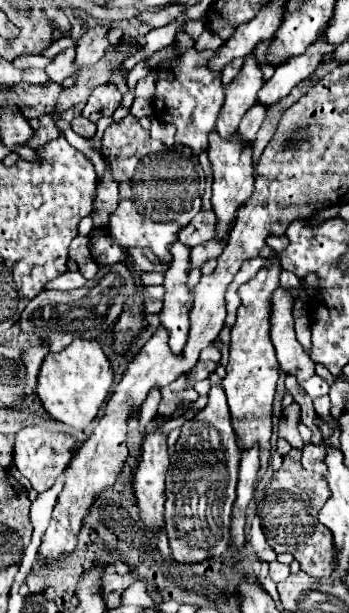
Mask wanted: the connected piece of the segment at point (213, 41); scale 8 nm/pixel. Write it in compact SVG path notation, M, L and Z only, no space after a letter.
M203 32L197 40L195 40L195 50L209 50L209 48L219 48L219 44L223 44L223 40L219 40L219 36L215 36L213 32Z

